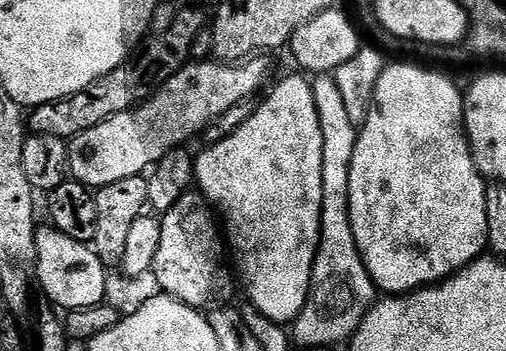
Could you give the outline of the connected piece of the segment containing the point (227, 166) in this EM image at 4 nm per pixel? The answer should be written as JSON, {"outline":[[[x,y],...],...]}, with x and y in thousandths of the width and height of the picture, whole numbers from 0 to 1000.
{"outline":[[[587,211],[559,225],[449,399],[407,413],[407,427],[385,450],[387,538],[441,635],[458,744],[468,744],[474,812],[484,812],[492,846],[490,869],[512,877],[528,912],[557,923],[579,923],[599,889],[634,684],[638,376],[630,365],[617,231]]]}

